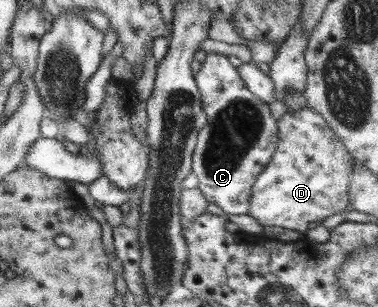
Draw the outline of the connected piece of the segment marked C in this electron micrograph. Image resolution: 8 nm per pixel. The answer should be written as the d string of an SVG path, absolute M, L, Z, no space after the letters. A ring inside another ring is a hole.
M211 53L206 55L200 70L193 75L206 116L206 124L196 135L190 172L197 178L196 189L201 191L205 201L217 205L225 215L247 214L253 183L269 163L278 142L276 121L271 117L268 105L248 91L236 69L224 56Z

